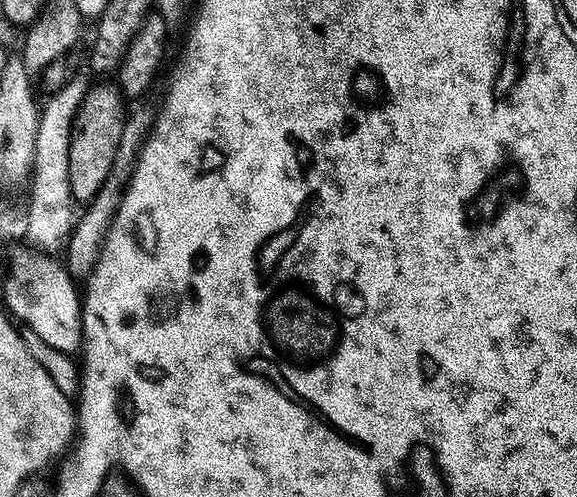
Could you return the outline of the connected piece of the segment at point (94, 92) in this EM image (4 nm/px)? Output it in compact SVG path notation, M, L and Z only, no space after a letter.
M106 84L89 87L72 121L68 140L67 172L74 199L88 204L102 187L115 160L120 136L128 115L118 91Z

